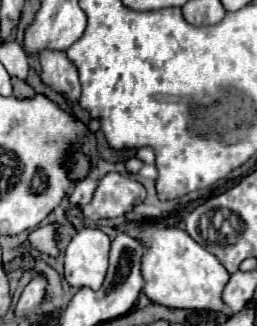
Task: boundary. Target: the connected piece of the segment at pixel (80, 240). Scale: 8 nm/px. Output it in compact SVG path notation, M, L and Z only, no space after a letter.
M82 228L66 248L64 278L70 286L100 290L108 270L110 238L100 228Z

